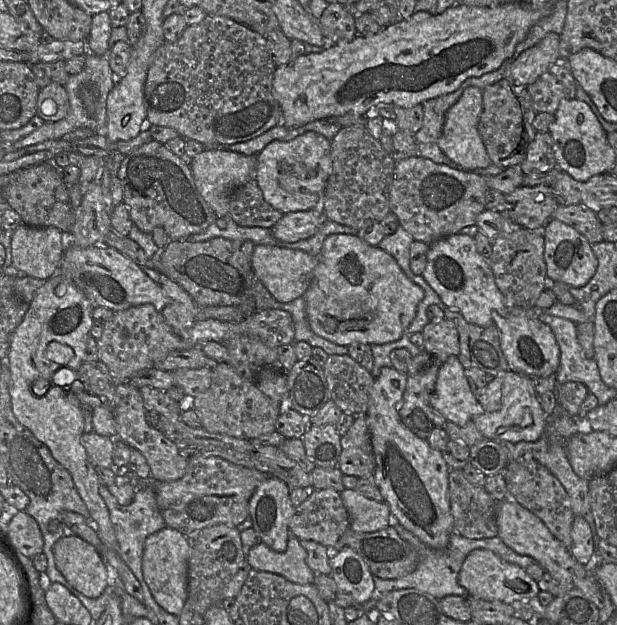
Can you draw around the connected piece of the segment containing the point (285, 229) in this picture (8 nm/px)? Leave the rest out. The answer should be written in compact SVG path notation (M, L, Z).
M314 210L292 212L284 214L271 231L277 240L294 243L316 234L324 221L324 213Z

